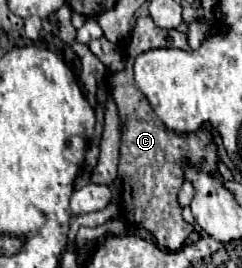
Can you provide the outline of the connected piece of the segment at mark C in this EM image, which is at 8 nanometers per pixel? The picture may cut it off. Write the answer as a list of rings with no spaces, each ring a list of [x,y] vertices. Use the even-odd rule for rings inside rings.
[[[149,16],[137,18],[135,28],[131,30],[131,36],[123,46],[125,68],[119,72],[109,72],[109,76],[107,76],[111,96],[117,104],[119,118],[121,118],[119,178],[123,180],[123,202],[121,202],[121,212],[117,218],[111,218],[109,222],[101,224],[97,228],[81,226],[76,237],[79,242],[83,242],[83,240],[95,242],[110,234],[123,234],[127,222],[133,222],[139,228],[149,230],[155,236],[159,246],[175,252],[183,246],[187,236],[193,232],[193,226],[183,220],[181,206],[177,202],[177,192],[179,192],[181,184],[185,182],[181,162],[187,160],[191,166],[197,166],[201,172],[213,174],[213,172],[217,172],[219,152],[217,152],[217,146],[215,146],[209,130],[205,130],[205,128],[199,128],[193,134],[177,134],[173,130],[167,130],[167,126],[155,116],[147,98],[141,94],[141,90],[137,90],[135,80],[133,80],[133,62],[145,50],[159,48],[159,46],[189,50],[187,34],[179,32],[179,30],[163,30]]]

